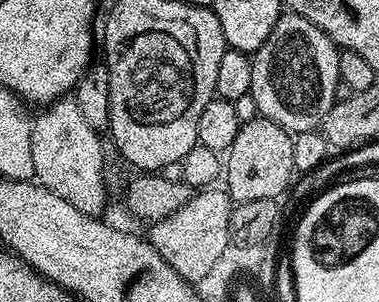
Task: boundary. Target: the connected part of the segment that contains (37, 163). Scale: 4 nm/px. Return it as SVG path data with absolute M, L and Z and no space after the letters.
M75 99L53 101L35 114L32 125L32 158L34 177L39 184L54 191L62 199L74 203L78 211L99 218L108 201L104 190L104 149L100 146L101 134L86 123L78 111Z

